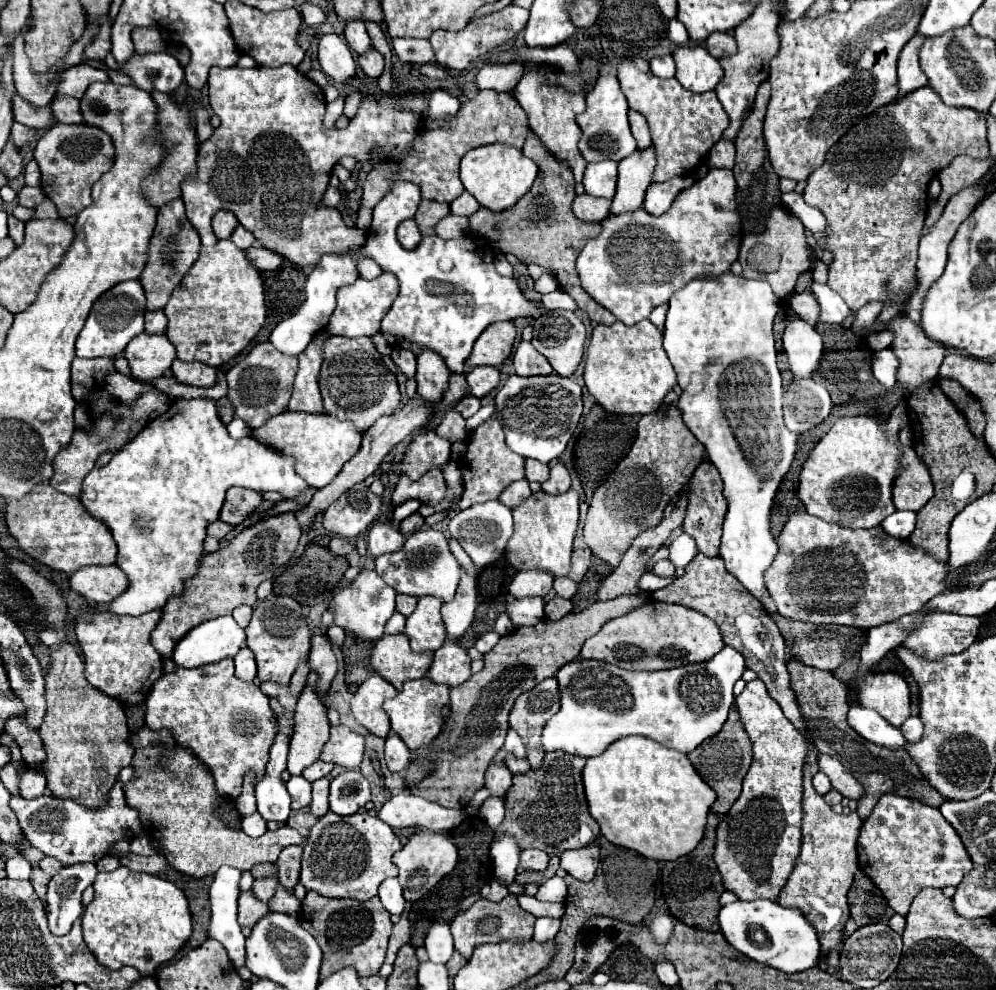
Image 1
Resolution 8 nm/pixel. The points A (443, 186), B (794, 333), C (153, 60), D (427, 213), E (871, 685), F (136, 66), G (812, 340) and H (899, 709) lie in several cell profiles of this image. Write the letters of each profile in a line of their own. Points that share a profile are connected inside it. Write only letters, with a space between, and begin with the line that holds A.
A
B G
C F
D
E H

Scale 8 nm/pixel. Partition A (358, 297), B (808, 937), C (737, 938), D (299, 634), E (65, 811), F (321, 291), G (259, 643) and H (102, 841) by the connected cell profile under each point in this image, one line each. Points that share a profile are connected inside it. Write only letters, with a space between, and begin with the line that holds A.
A
B C
D G
E H
F

